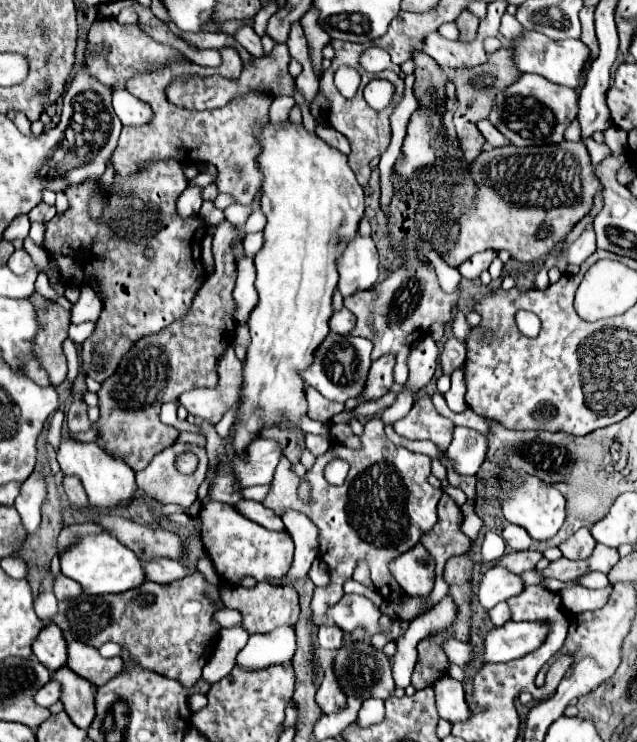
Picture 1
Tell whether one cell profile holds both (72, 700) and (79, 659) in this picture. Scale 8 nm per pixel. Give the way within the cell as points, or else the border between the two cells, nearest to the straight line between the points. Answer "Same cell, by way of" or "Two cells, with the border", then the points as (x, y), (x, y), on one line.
Two cells, with the border (67, 666), (72, 671), (74, 671), (76, 675), (80, 675), (80, 677), (87, 679), (90, 683), (96, 685), (97, 688)

